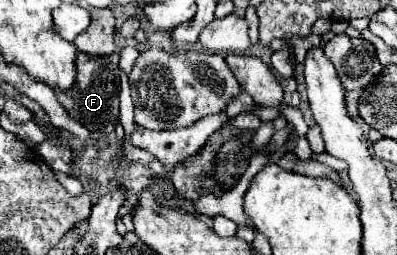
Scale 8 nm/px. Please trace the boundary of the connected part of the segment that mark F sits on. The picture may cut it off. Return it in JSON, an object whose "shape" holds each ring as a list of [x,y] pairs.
{"shape":[[[78,53],[76,59],[76,69],[78,69],[78,79],[72,87],[72,91],[60,95],[56,91],[58,101],[64,105],[70,117],[80,121],[86,129],[98,135],[112,135],[114,127],[118,123],[118,95],[120,95],[120,77],[118,77],[118,55],[110,55],[104,59],[88,59],[86,55]]]}

